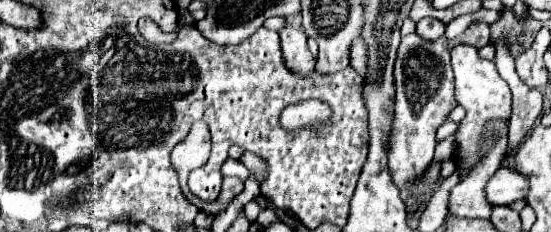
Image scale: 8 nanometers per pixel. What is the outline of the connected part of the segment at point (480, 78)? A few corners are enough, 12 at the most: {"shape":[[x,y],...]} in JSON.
{"shape":[[468,44],[451,51],[455,99],[466,109],[456,137],[460,179],[498,137],[510,121],[512,93],[494,61]]}

